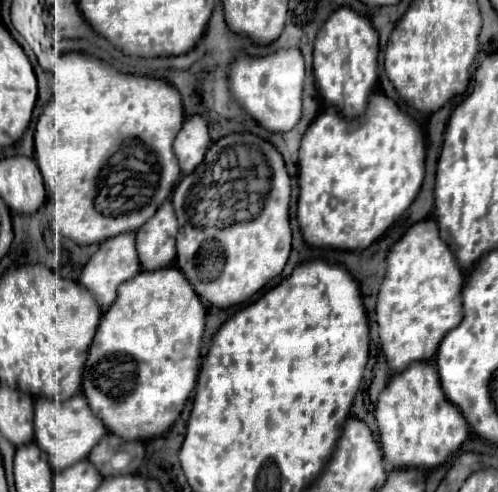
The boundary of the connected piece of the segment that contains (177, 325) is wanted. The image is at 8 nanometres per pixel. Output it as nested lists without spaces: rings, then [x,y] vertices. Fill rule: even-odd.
[[[161,268],[157,272],[143,270],[133,280],[121,284],[117,300],[101,318],[83,374],[83,396],[93,414],[107,426],[109,434],[123,440],[147,442],[169,432],[197,382],[205,312],[193,286],[177,268]]]

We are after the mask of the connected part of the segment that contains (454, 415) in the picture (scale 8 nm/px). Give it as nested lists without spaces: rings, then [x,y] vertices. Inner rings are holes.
[[[429,362],[411,364],[405,372],[393,376],[379,396],[375,418],[381,434],[381,448],[387,464],[399,468],[433,470],[461,448],[469,436],[469,426],[457,406],[445,400],[435,366]]]

